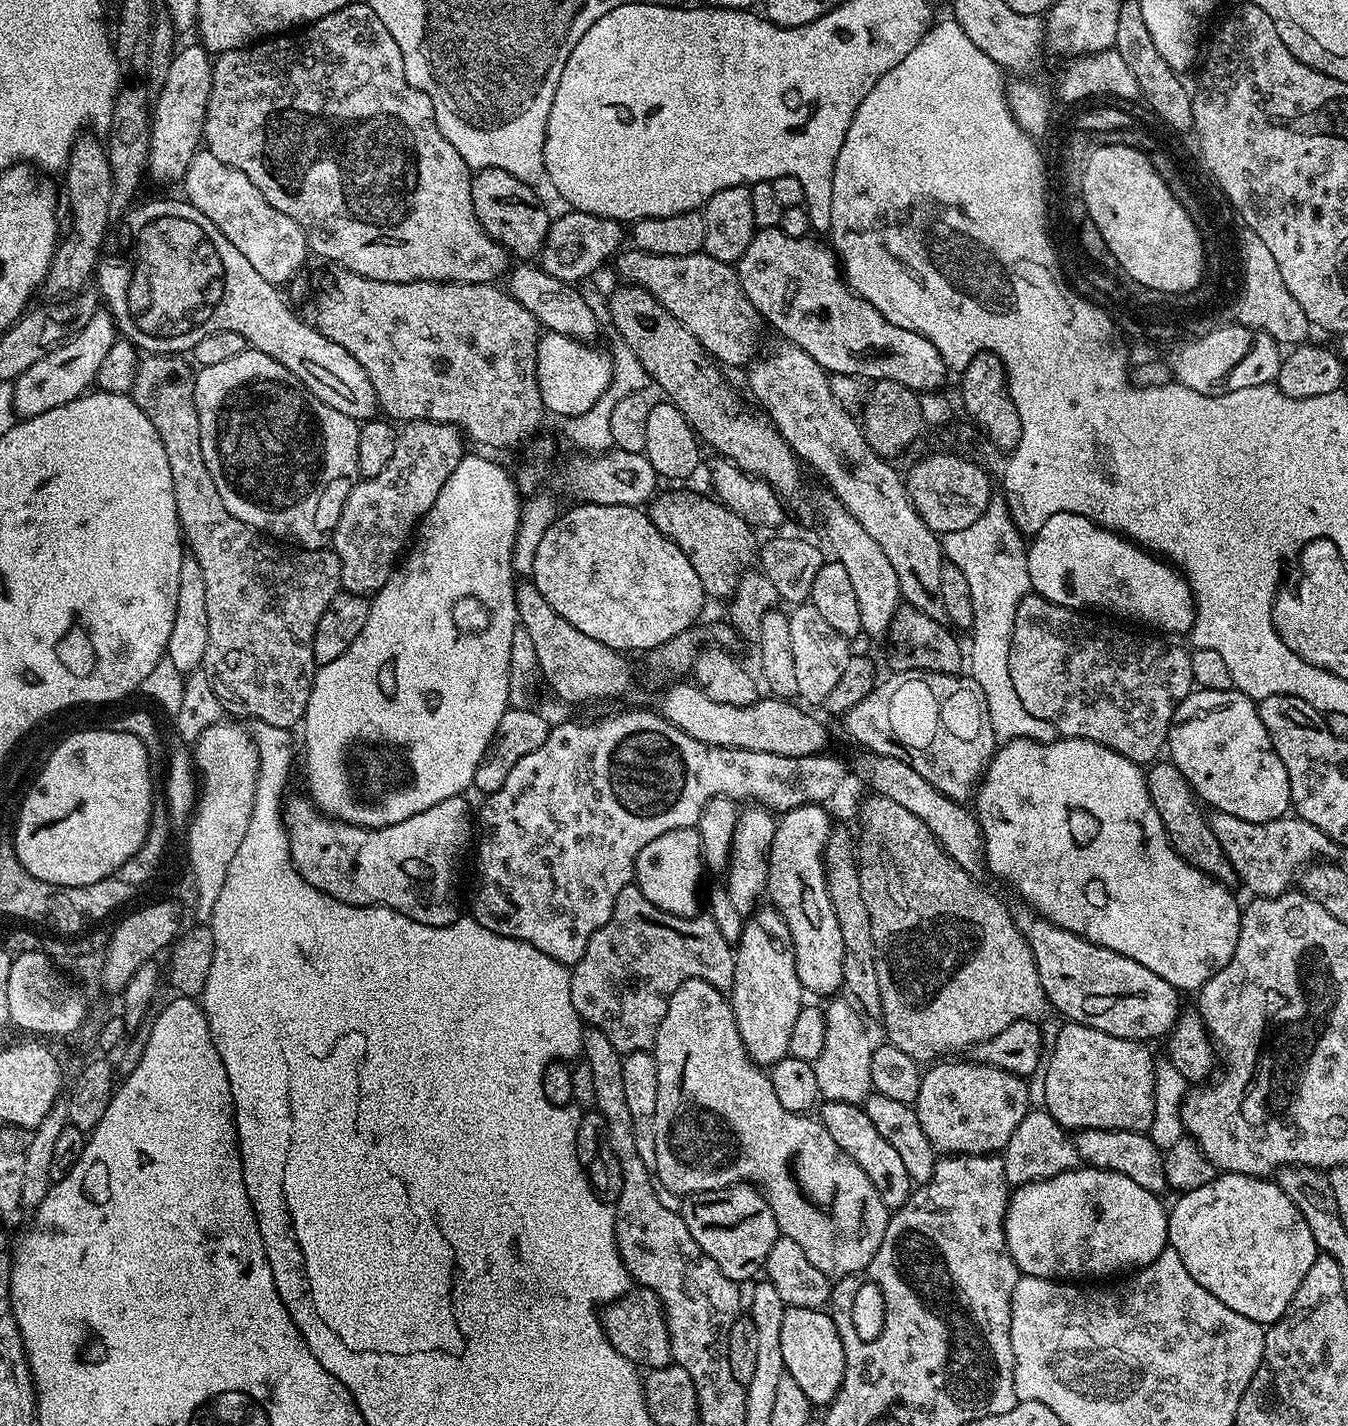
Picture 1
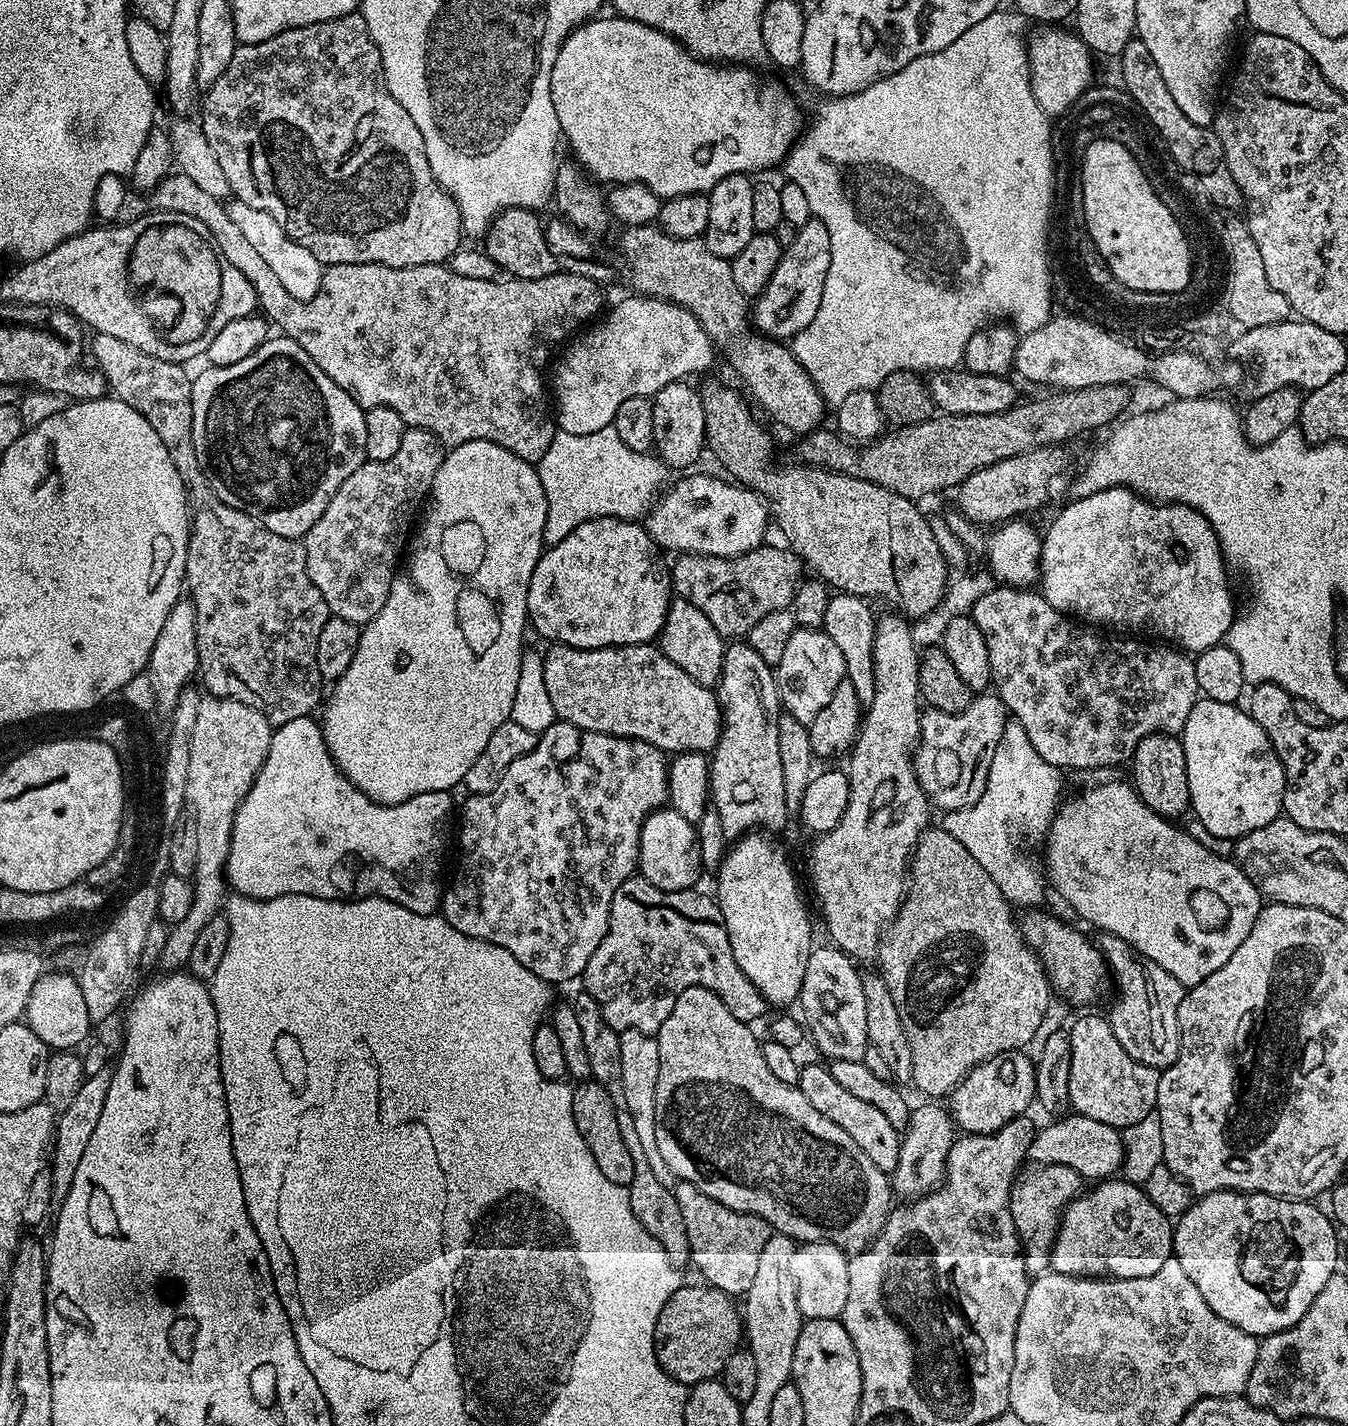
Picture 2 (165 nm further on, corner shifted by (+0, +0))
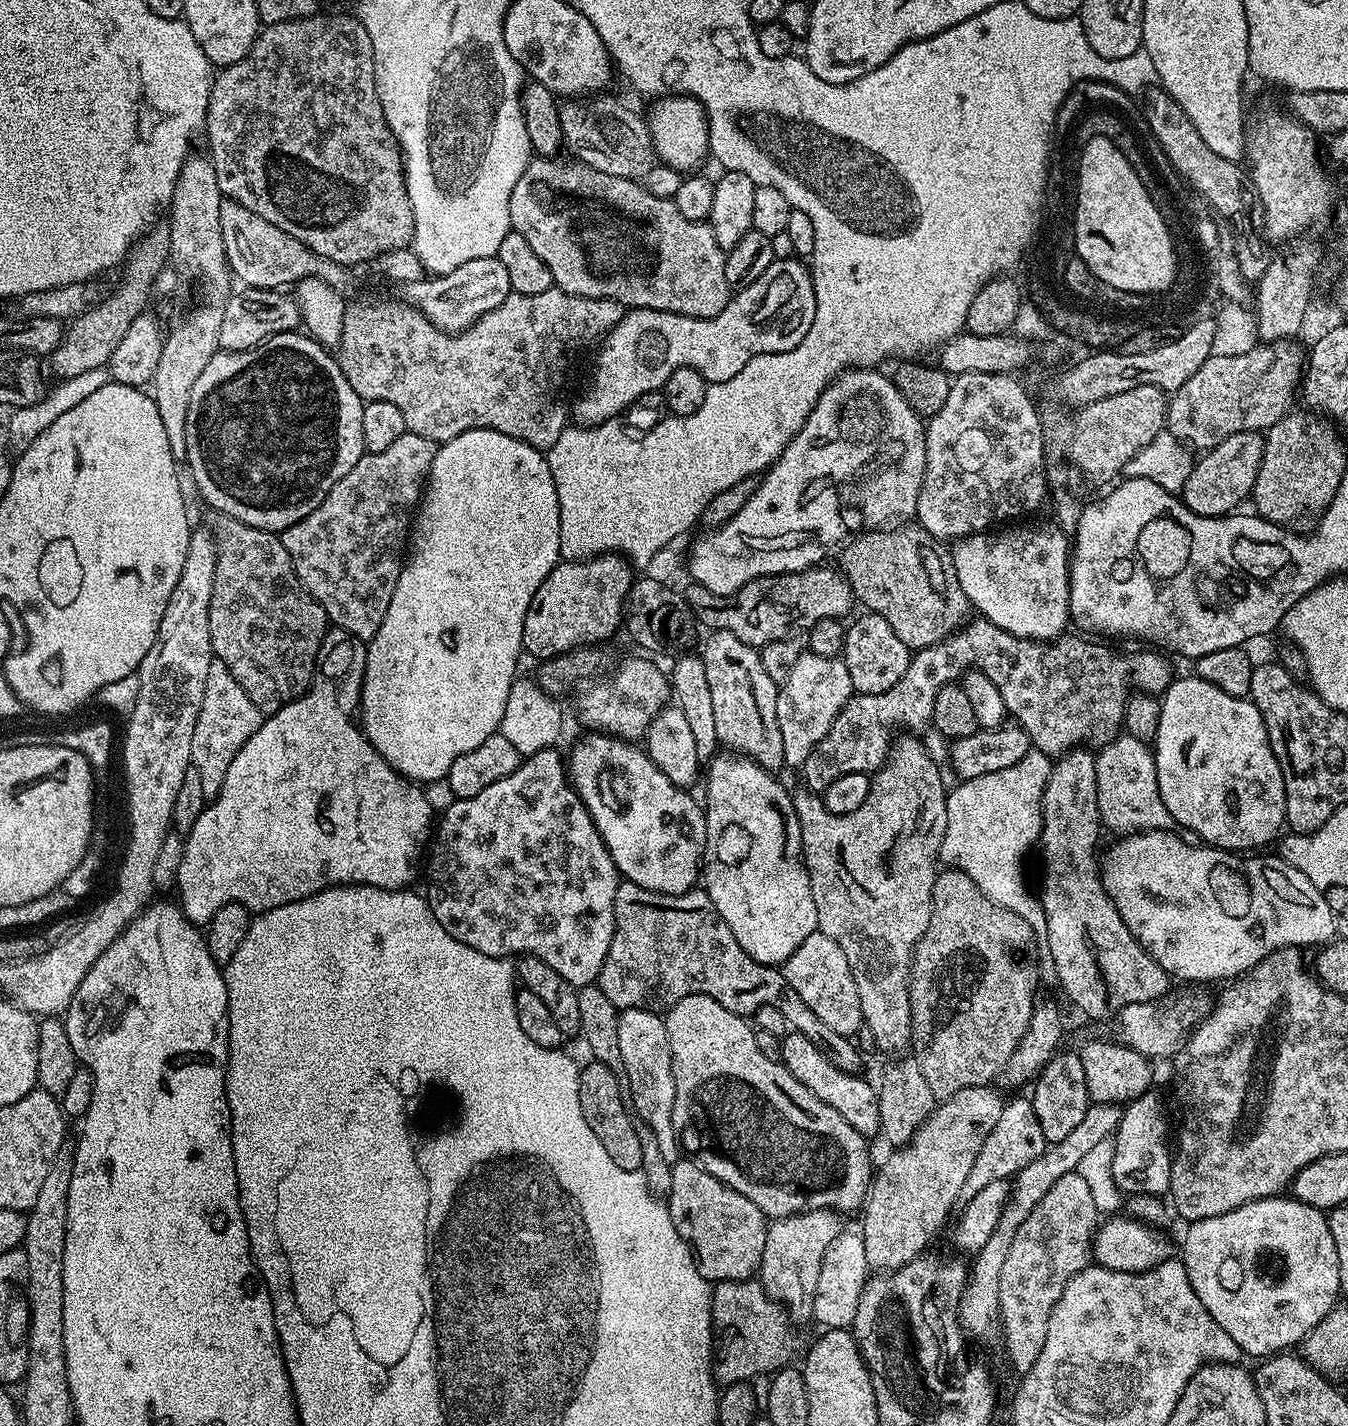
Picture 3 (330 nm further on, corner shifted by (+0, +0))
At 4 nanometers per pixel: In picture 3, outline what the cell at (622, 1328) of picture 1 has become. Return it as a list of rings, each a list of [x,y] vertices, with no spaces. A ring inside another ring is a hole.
[[[759,1279],[722,1280],[712,1289],[712,1323],[714,1325],[714,1363],[712,1374],[716,1377],[717,1385],[743,1384],[755,1381],[755,1376],[767,1377],[781,1368],[787,1368],[796,1356],[796,1332],[793,1321],[784,1307],[770,1294]]]

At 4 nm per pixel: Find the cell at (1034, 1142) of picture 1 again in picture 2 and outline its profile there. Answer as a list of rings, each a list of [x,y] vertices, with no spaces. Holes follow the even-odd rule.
[[[1062,1164],[1032,1166],[1028,1173],[1017,1175],[1010,1194],[1010,1214],[1024,1249],[1024,1269],[1030,1274],[1043,1274],[1052,1264],[1052,1244],[1056,1240],[1058,1221],[1063,1209],[1081,1191],[1082,1177]]]

